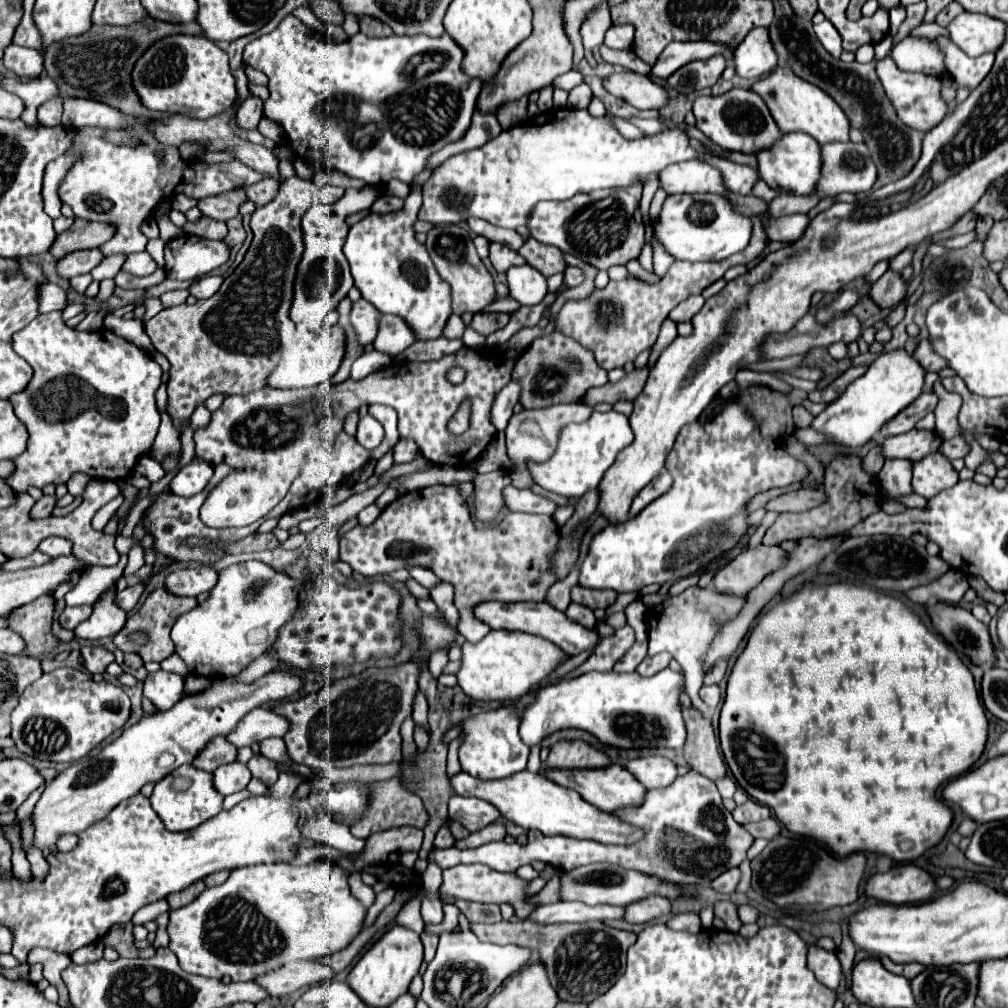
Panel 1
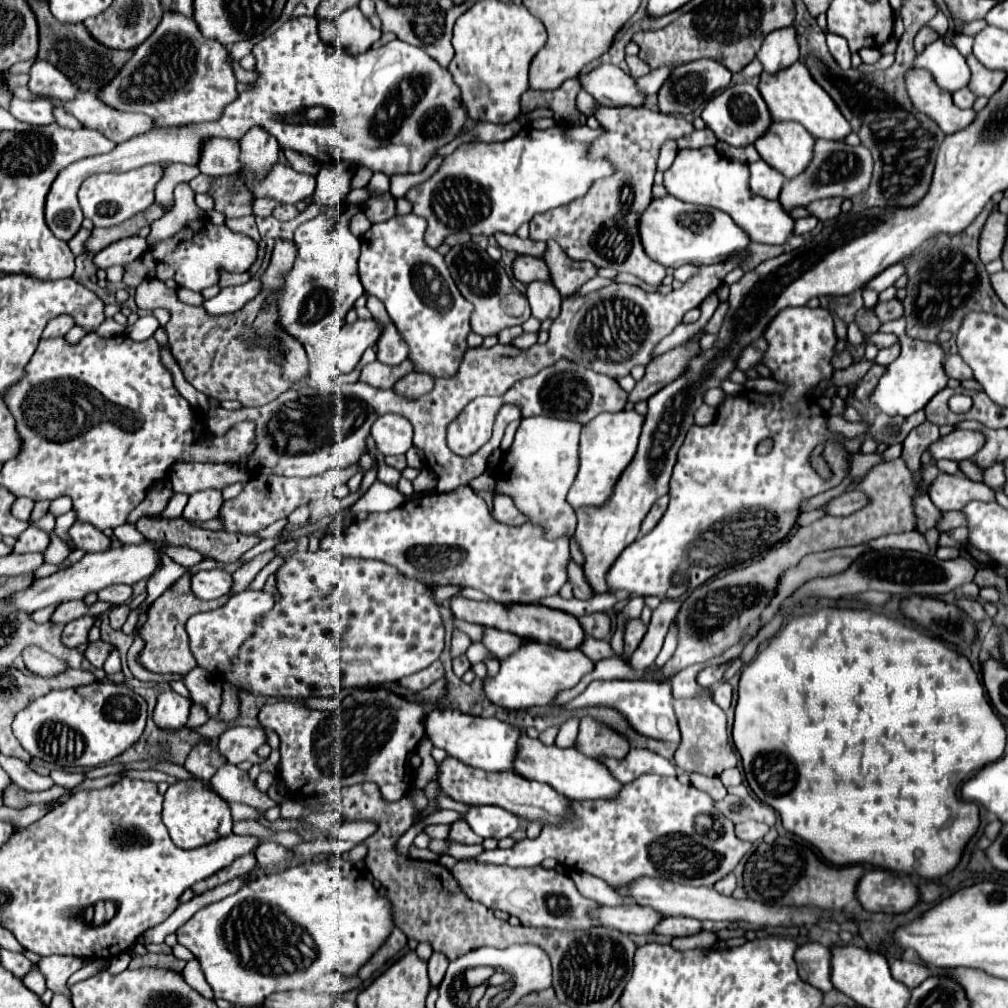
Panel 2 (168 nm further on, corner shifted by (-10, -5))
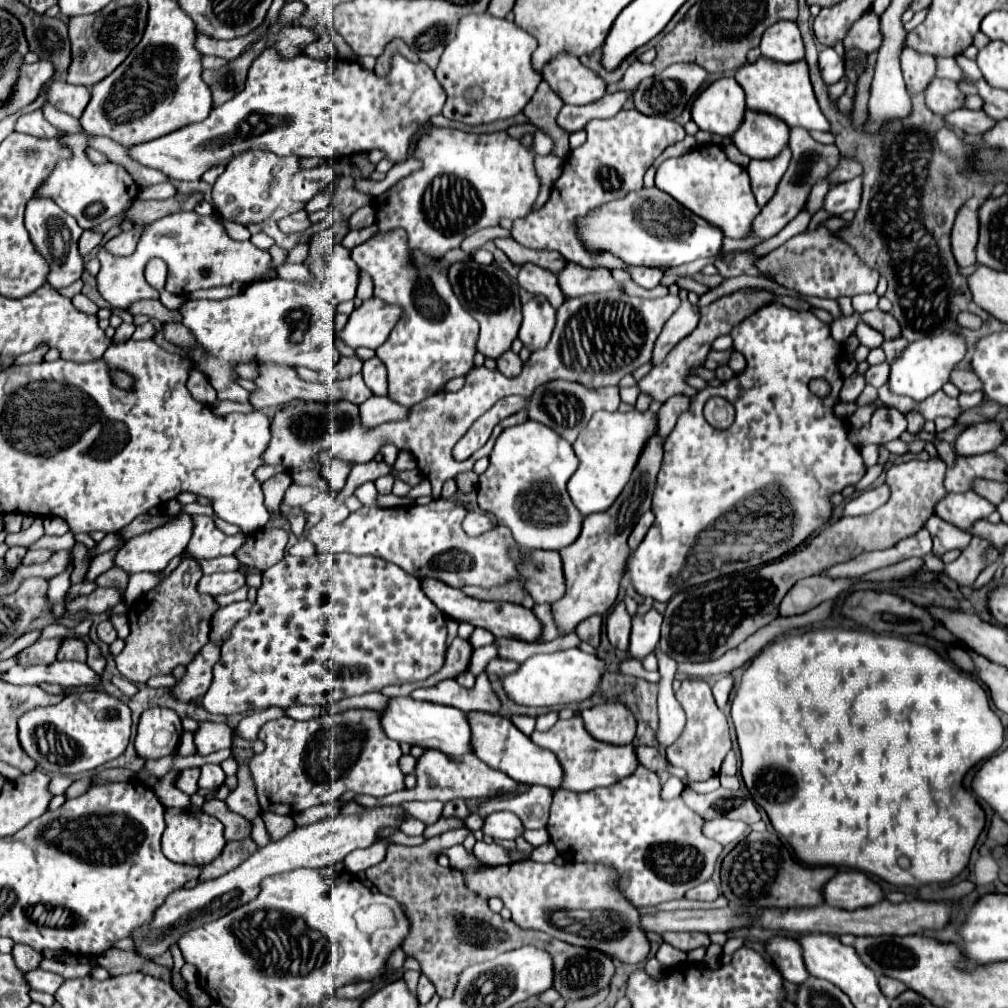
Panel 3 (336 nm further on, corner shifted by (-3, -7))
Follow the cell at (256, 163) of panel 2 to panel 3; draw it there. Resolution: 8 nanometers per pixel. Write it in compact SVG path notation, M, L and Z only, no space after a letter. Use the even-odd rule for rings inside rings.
M247 151L225 167L223 175L213 185L213 205L217 213L231 223L249 227L255 223L267 221L273 211L283 203L289 193L289 171L285 169L285 161L269 151Z

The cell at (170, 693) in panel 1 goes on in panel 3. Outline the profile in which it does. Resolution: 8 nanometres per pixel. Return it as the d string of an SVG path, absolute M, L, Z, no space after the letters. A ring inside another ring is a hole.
M161 707L147 709L137 725L135 751L145 761L161 759L177 749L181 735L183 727L175 711Z

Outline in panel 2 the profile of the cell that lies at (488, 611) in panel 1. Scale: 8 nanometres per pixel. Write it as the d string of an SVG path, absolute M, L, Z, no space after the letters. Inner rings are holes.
M452 597L450 601L450 609L454 613L454 617L468 621L468 623L476 623L482 627L494 627L500 631L508 631L514 633L522 639L532 639L532 641L540 641L540 643L550 643L550 645L558 645L562 649L578 649L584 639L586 633L582 631L582 625L578 623L578 619L570 613L558 611L558 609L550 609L538 603L532 605L502 605L496 601L470 601L464 597Z

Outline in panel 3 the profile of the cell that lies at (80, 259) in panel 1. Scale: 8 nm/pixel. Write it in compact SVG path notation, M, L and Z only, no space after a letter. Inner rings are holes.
M135 223L127 231L121 231L117 237L113 237L111 241L105 243L105 249L113 255L131 255L139 243L139 235L143 233L143 227L145 225Z

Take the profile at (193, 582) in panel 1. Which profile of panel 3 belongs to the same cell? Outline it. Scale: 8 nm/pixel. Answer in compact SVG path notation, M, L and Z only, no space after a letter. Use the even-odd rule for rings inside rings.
M235 571L235 573L213 573L213 575L203 575L199 581L199 591L207 595L221 595L221 593L233 593L245 585L245 575Z

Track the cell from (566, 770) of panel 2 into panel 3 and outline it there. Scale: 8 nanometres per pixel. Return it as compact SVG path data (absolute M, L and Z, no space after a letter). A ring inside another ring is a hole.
M471 711L467 713L467 721L471 723L471 743L475 747L475 755L487 763L493 769L499 769L507 773L517 783L529 783L529 785L545 785L549 789L559 789L563 779L563 769L557 761L557 757L535 745L527 735L523 735L507 717L493 715L493 713L481 713Z

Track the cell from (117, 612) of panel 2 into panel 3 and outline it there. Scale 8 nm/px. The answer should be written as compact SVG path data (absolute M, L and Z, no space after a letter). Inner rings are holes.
M107 619L107 621L101 621L101 623L97 625L97 637L99 637L103 643L107 643L107 645L111 645L111 643L117 639L117 633L115 633L115 629L113 629L113 625L111 625L109 619Z

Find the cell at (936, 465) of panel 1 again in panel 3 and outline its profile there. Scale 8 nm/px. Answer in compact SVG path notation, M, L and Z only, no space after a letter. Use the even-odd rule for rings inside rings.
M975 491L947 493L947 497L937 503L937 515L963 531L971 531L975 521L987 519L993 511L995 505Z

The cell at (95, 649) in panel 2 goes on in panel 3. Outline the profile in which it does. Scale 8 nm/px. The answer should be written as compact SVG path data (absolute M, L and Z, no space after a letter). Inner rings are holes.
M63 639L57 651L57 659L67 661L85 661L87 659L87 645L79 639Z

